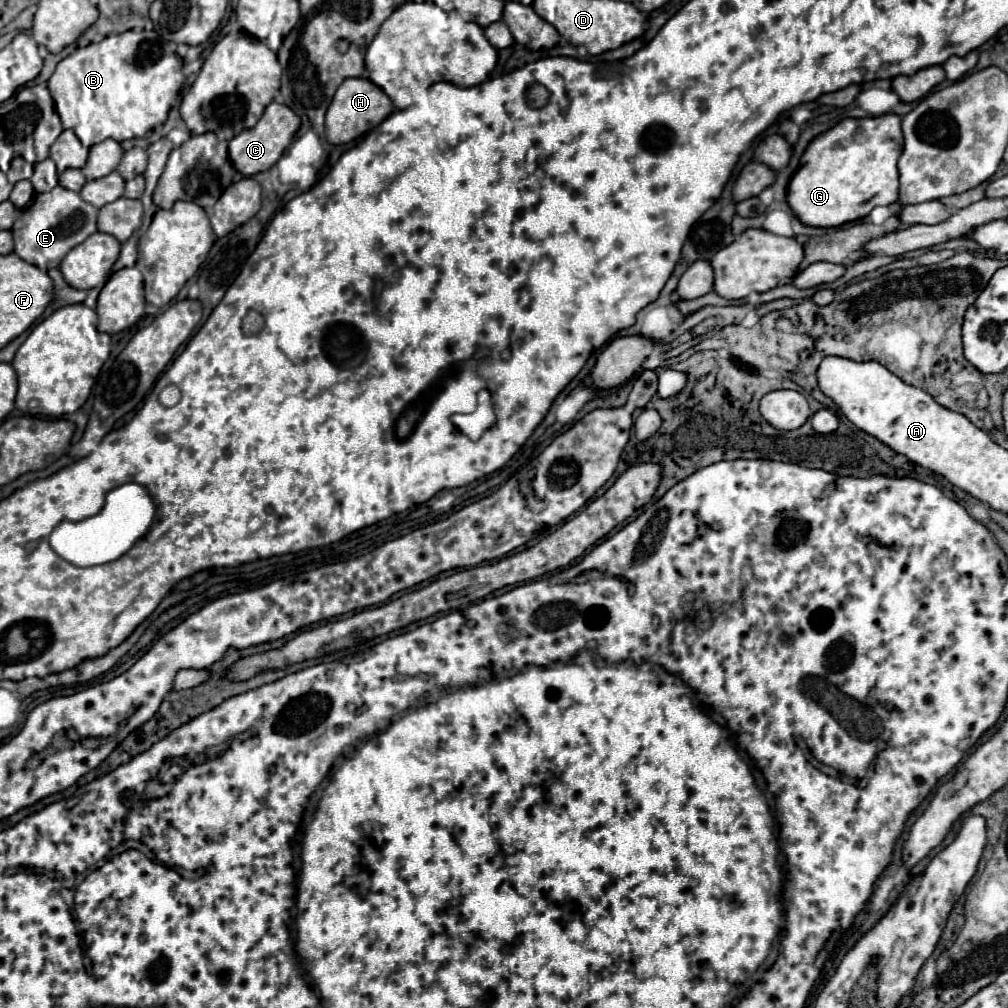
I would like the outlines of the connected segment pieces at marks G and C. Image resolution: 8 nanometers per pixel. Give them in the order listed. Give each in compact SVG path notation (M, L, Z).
M880 115L866 119L844 119L836 127L818 135L800 159L800 169L792 177L788 185L788 205L794 215L810 227L840 227L844 223L852 223L864 219L874 207L890 205L898 201L898 167L896 161L902 153L904 137L900 129L900 117Z
M270 103L264 109L264 115L260 117L260 121L254 125L254 129L244 129L240 135L236 135L230 141L228 155L234 163L234 167L246 177L256 175L260 171L268 171L280 159L284 149L290 145L298 127L300 127L300 117L292 109L288 109L286 105L280 105L280 103Z

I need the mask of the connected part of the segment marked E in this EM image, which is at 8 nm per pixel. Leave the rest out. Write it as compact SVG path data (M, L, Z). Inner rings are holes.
M56 185L48 193L38 193L22 211L20 223L12 229L14 253L26 263L36 265L40 269L58 267L72 247L80 245L96 231L96 217L96 207L86 203L78 193Z

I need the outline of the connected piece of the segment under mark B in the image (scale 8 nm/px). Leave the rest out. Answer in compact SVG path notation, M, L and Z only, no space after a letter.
M139 16L136 24L124 33L104 37L100 43L78 47L56 65L54 75L48 79L62 127L72 129L86 147L104 139L144 137L152 127L166 121L172 101L184 83L176 43L162 41L154 33L149 16Z

